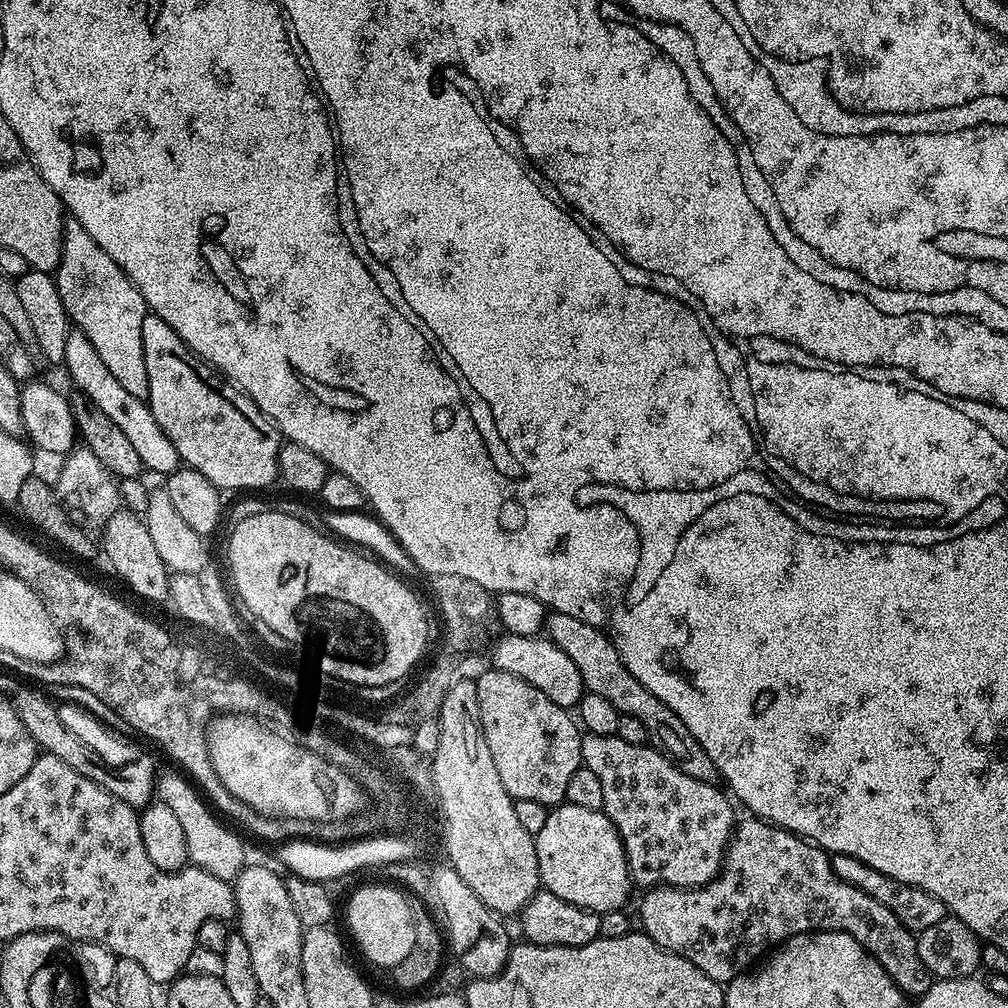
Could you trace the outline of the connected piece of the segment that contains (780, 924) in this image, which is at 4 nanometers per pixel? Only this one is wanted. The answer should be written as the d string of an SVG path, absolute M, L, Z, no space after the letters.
M747 818L735 825L731 840L728 841L727 849L724 853L724 862L722 871L716 879L711 880L708 884L704 884L701 888L670 888L667 886L657 886L649 888L643 893L644 901L640 904L640 924L644 935L649 936L657 946L665 948L667 952L678 954L682 958L686 958L690 962L694 962L694 966L698 966L698 970L702 970L702 974L706 974L710 979L717 982L727 982L732 980L737 974L738 969L744 970L749 967L748 964L763 948L771 949L773 946L779 946L785 940L789 940L791 936L800 936L803 934L815 934L818 932L845 932L850 934L850 938L857 940L862 947L878 961L886 970L886 974L900 987L900 990L909 998L919 998L926 994L926 990L930 990L930 986L934 983L934 977L926 970L926 966L922 962L922 958L918 954L918 946L916 945L916 936L909 928L902 926L902 922L898 922L898 918L894 918L894 914L890 914L890 910L886 910L886 906L882 906L882 902L874 902L874 898L870 898L870 894L862 894L862 890L858 890L854 886L850 886L850 882L842 882L842 878L838 878L838 874L832 869L832 856L825 852L822 848L817 848L815 844L807 841L802 836L795 836L793 832L787 832L785 828L779 828L777 824L769 824L767 820L759 818Z

